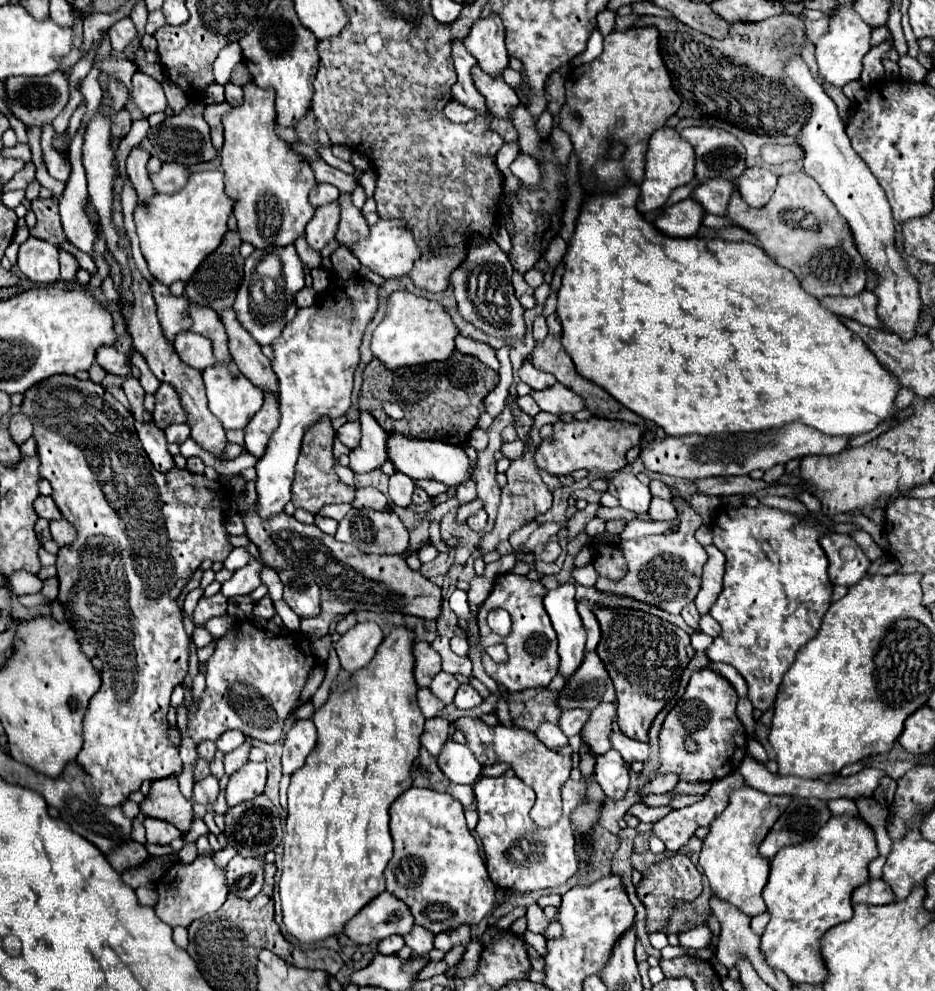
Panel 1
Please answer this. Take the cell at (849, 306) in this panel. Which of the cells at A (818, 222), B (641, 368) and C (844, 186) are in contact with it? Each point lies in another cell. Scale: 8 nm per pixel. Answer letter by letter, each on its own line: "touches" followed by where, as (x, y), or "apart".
A: touches (842, 295)
B: touches (829, 309)
C: touches (877, 311)

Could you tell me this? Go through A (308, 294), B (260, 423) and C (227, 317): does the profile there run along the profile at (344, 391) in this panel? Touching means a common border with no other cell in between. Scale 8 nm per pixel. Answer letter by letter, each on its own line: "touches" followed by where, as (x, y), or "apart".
A: touches (308, 306)
B: touches (276, 427)
C: touches (276, 376)

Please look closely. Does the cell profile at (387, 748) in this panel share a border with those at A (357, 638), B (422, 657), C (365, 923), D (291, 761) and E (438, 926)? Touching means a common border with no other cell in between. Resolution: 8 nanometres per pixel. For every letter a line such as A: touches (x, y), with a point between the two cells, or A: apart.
A: touches (372, 659)
B: touches (413, 665)
C: touches (361, 910)
D: touches (312, 749)
E: touches (391, 835)

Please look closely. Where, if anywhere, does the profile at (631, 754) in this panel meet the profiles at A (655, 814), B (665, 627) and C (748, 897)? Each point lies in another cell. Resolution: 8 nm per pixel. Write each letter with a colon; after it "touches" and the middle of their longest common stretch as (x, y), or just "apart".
A: apart
B: touches (632, 738)
C: apart

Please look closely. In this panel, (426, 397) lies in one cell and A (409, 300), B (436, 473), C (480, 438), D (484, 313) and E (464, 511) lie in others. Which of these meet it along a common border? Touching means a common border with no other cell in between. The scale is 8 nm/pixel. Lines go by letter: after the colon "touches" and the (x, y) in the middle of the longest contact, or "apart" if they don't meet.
A: touches (410, 365)
B: touches (425, 438)
C: touches (469, 434)
D: apart
E: apart

